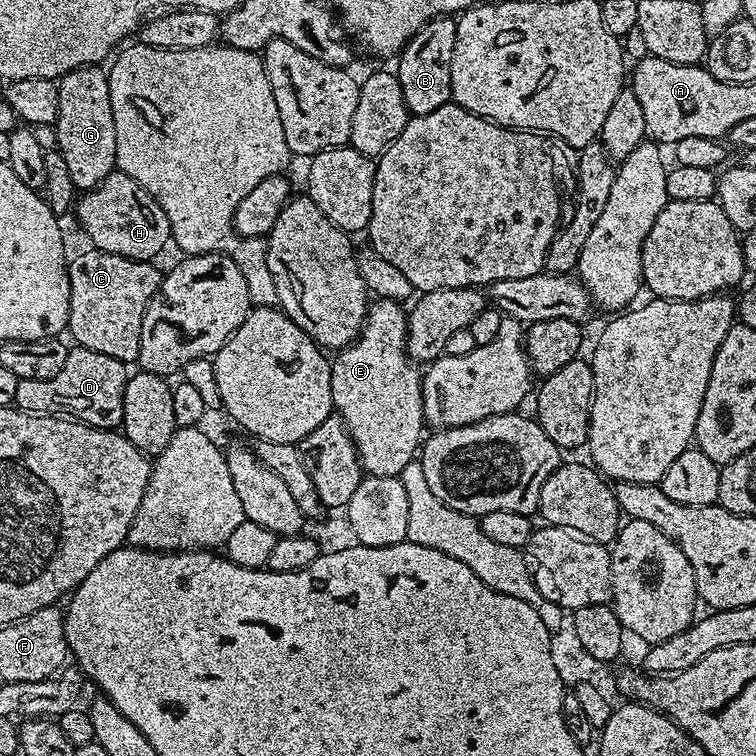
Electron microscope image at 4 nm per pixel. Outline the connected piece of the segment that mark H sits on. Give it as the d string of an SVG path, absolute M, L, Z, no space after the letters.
M119 170L110 173L98 187L85 191L77 199L74 214L90 235L91 245L101 252L150 262L171 243L170 222L162 206L155 203L153 196L129 175Z

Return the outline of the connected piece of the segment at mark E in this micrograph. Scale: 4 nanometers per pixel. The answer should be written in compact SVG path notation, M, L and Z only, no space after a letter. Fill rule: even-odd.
M373 299L368 306L368 317L360 328L360 335L352 343L339 349L331 361L332 373L330 374L330 390L332 391L332 407L335 415L342 418L342 422L348 427L348 433L352 439L352 444L356 447L356 453L360 459L361 469L369 476L399 476L402 470L406 470L408 464L417 459L418 453L422 447L422 437L425 435L426 421L424 418L424 407L422 406L422 372L414 363L407 352L407 322L408 312L401 307L397 301Z

